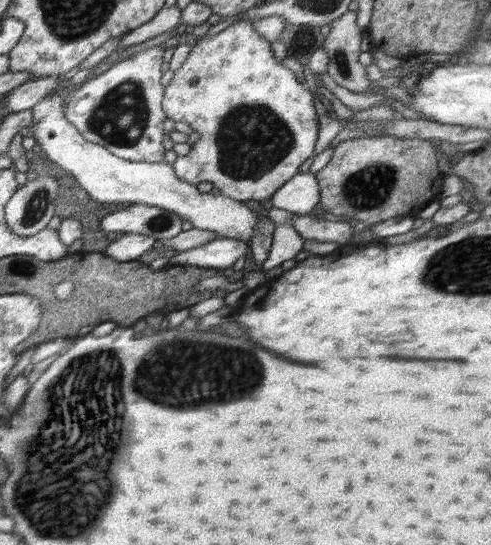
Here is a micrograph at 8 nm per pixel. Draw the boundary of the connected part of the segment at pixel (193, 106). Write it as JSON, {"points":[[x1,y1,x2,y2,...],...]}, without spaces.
{"points":[[234,20,232,25,225,30,213,36,207,35,195,41,191,41,192,49,187,55,185,62,179,70,174,72,174,77,164,90,162,98,162,109,166,112,167,118,174,121,185,121,193,128,195,132,200,134,198,140,193,143,192,149,187,156,178,156,175,162,174,171,177,177,189,184,199,184,200,182,210,182,217,187,219,194,234,199,235,201,267,201,271,200,271,196,277,192,280,186,283,186,287,180,298,173,299,167,309,157,314,157,315,143,317,142,317,134,319,134,319,119,317,110,313,104,313,95,306,85,301,84,295,73,287,69,282,63,275,60,271,42,265,40,253,26,251,21]]}

